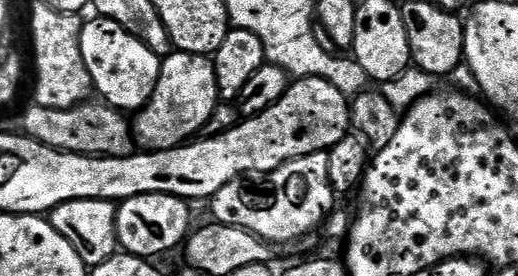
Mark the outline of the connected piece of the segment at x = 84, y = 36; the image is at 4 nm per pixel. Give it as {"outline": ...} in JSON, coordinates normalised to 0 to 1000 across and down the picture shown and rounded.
{"outline":[[[172,62],[154,120],[158,217],[178,279],[187,344],[195,341],[207,380],[234,402],[268,406],[286,373],[301,297],[309,283],[311,199],[299,196],[274,145],[266,145],[236,87],[210,65]]]}

